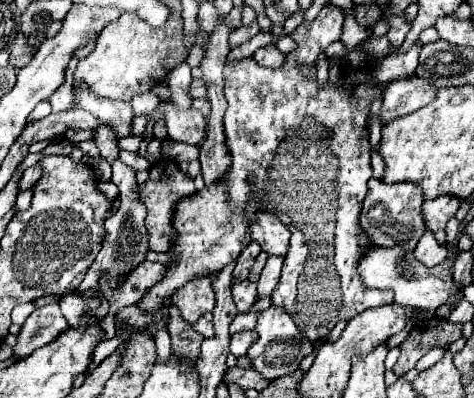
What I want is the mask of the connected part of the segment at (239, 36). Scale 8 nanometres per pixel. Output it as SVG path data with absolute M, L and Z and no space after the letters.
M254 21L254 23L250 23L250 25L244 25L244 27L234 29L234 31L230 33L230 47L232 47L232 49L234 49L234 47L238 47L240 43L244 43L244 41L252 39L258 31L260 31L260 27L258 27L258 23L256 23L256 21Z

